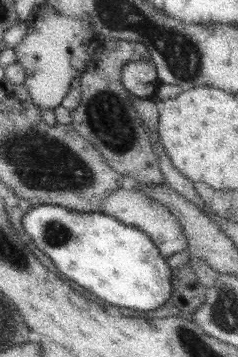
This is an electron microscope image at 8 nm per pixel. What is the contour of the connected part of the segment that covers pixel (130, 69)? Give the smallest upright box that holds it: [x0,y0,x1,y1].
[120,59,160,99]

